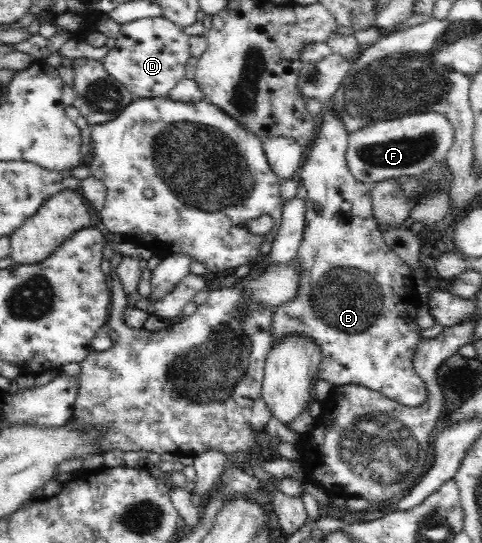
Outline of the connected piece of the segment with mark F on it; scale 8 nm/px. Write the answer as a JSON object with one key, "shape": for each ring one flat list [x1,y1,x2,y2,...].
{"shape":[[426,112,402,116,402,119,384,120,360,128,348,136,347,165,354,178,369,184,385,179,407,179,428,172,434,165,444,163,454,144,454,127,442,113]]}

